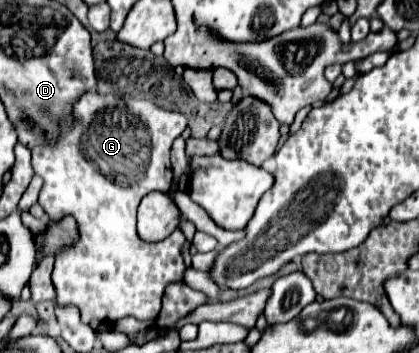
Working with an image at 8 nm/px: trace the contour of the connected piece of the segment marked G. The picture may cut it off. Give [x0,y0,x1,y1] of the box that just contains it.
[32,91,188,325]

